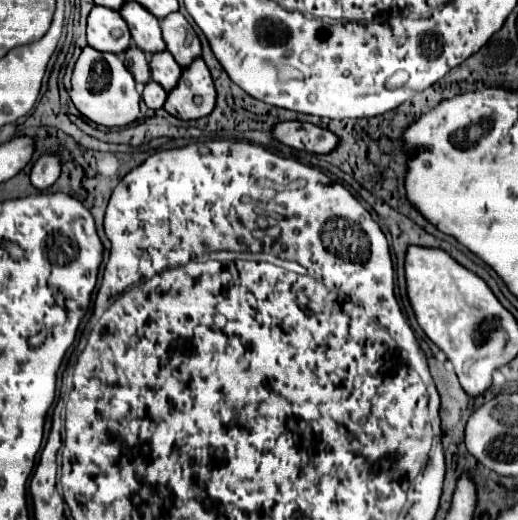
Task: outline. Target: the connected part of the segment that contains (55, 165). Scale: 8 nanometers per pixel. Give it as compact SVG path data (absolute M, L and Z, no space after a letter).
M58 151L56 153L42 153L40 159L32 165L30 181L36 189L44 191L60 177L60 169L62 169L62 157Z

